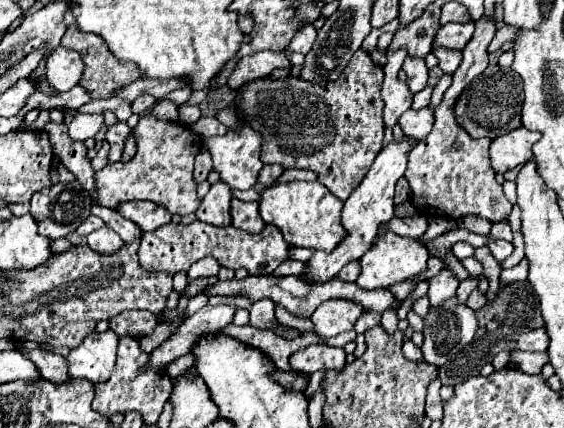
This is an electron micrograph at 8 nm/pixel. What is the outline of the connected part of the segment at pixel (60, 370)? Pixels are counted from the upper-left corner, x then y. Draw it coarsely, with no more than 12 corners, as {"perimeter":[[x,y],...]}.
{"perimeter":[[41,349],[25,355],[39,367],[43,379],[73,381],[65,357]]}

